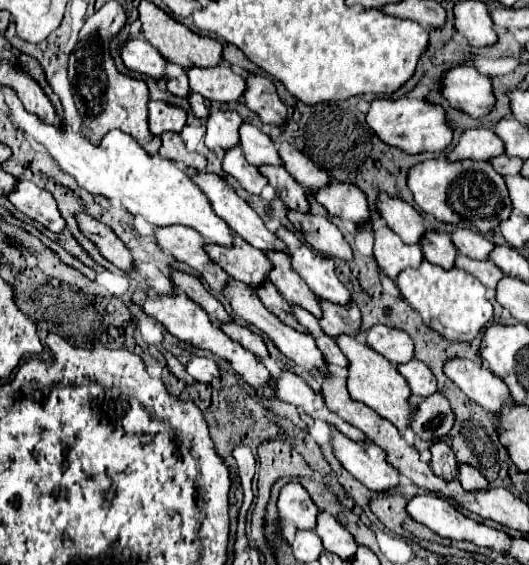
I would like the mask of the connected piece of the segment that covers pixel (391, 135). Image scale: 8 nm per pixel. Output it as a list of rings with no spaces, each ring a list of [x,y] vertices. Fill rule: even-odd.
[[[376,98],[370,102],[366,122],[384,144],[396,146],[396,148],[400,148],[404,152],[412,152],[412,154],[440,152],[452,142],[452,130],[446,124],[446,116],[444,116],[442,106],[428,104],[426,100]]]

